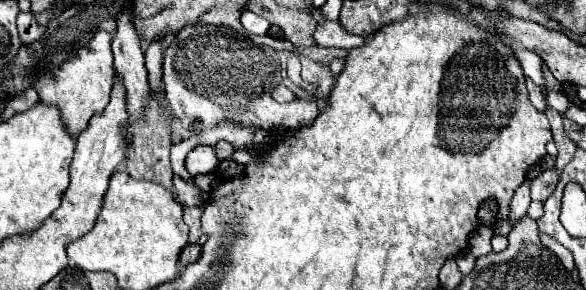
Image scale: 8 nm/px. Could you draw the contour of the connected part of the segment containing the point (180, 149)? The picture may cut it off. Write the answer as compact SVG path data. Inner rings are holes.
M189 137L189 139L183 139L183 141L179 141L179 143L175 143L175 145L171 147L171 167L173 167L173 173L175 173L175 175L181 175L181 177L185 179L187 183L191 183L191 185L195 185L195 183L190 174L185 171L183 161L185 161L187 153L189 153L195 145L199 145L199 143L201 143L199 139Z

